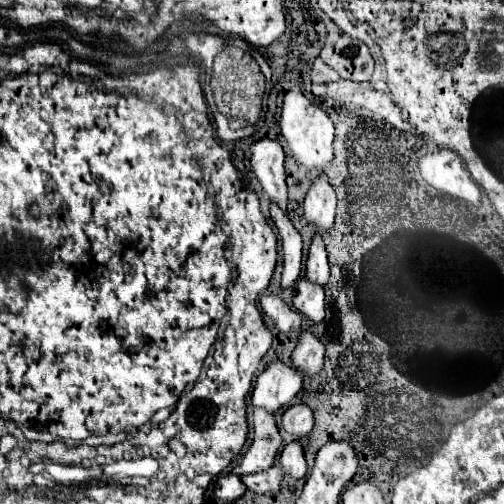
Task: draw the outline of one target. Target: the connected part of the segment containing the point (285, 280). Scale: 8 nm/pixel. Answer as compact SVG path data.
M270 204L270 218L276 224L282 240L282 252L284 252L284 272L282 272L282 288L288 288L294 284L300 276L302 266L302 236L294 228L290 216L286 210L282 210L276 204Z

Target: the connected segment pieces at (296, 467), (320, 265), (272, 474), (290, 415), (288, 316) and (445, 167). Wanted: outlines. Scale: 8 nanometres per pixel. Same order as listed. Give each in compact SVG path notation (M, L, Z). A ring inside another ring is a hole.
M298 440L286 444L286 448L280 454L280 466L286 474L290 474L294 478L304 478L306 460L304 460L304 448Z
M318 232L314 234L312 244L310 244L310 252L308 252L308 260L306 260L306 276L308 276L308 280L322 284L322 286L328 282L328 276L330 276L324 240Z
M272 466L272 468L268 468L268 472L254 472L254 474L244 476L242 482L252 492L276 494L276 492L280 492L282 478L284 478L284 472L278 466Z
M294 404L282 414L282 426L288 434L302 440L314 426L312 410L306 404Z
M264 294L260 296L260 308L266 316L274 320L274 326L284 332L296 336L302 330L302 316L300 312L294 312L280 296L276 294Z
M438 150L426 154L418 162L422 178L442 194L460 198L470 204L480 204L480 188L464 168L462 158L452 150Z

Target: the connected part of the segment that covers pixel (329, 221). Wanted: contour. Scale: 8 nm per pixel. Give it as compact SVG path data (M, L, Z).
M322 172L310 186L304 198L304 216L318 230L332 230L336 214L336 192L330 186L326 172Z

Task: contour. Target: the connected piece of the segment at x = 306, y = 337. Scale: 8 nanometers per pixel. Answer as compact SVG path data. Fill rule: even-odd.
M302 330L292 352L292 366L304 374L318 374L324 366L324 344L310 330Z

